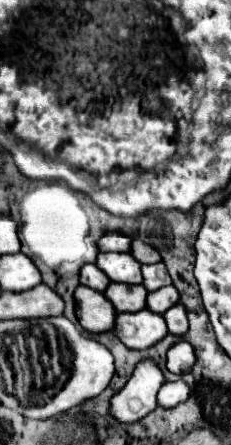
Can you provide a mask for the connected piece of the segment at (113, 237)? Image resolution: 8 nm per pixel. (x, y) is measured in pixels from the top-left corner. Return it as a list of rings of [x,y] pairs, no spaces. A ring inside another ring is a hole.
[[[106,232],[98,240],[98,248],[100,248],[100,252],[128,252],[130,242],[132,242],[130,236],[122,234],[122,232]]]

